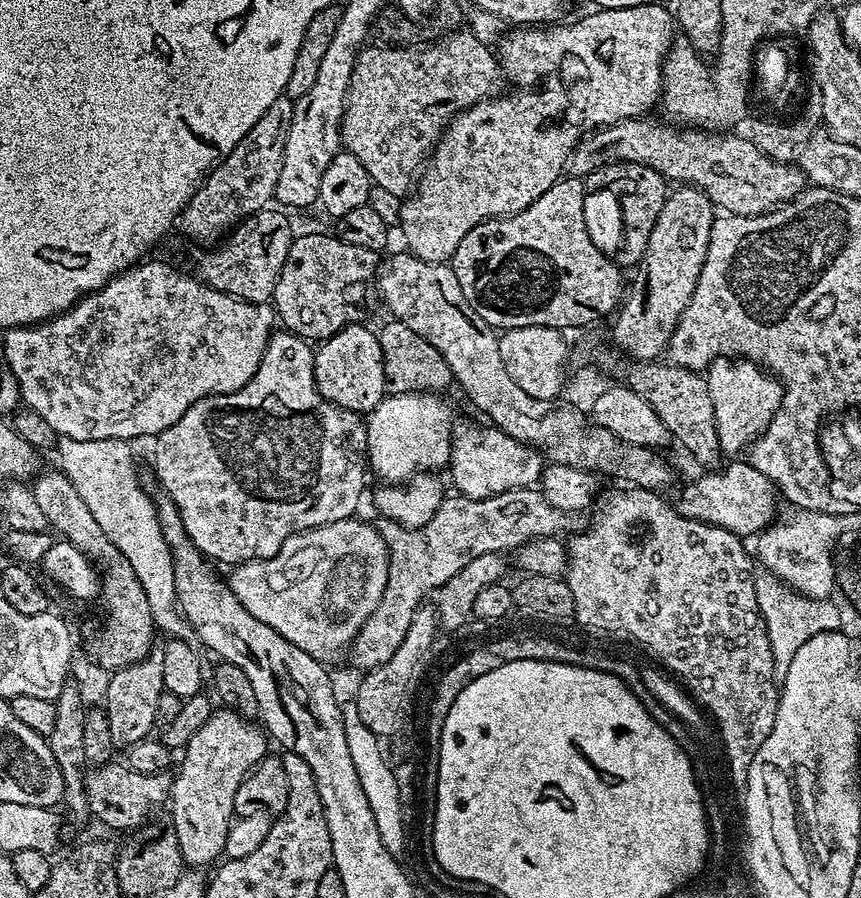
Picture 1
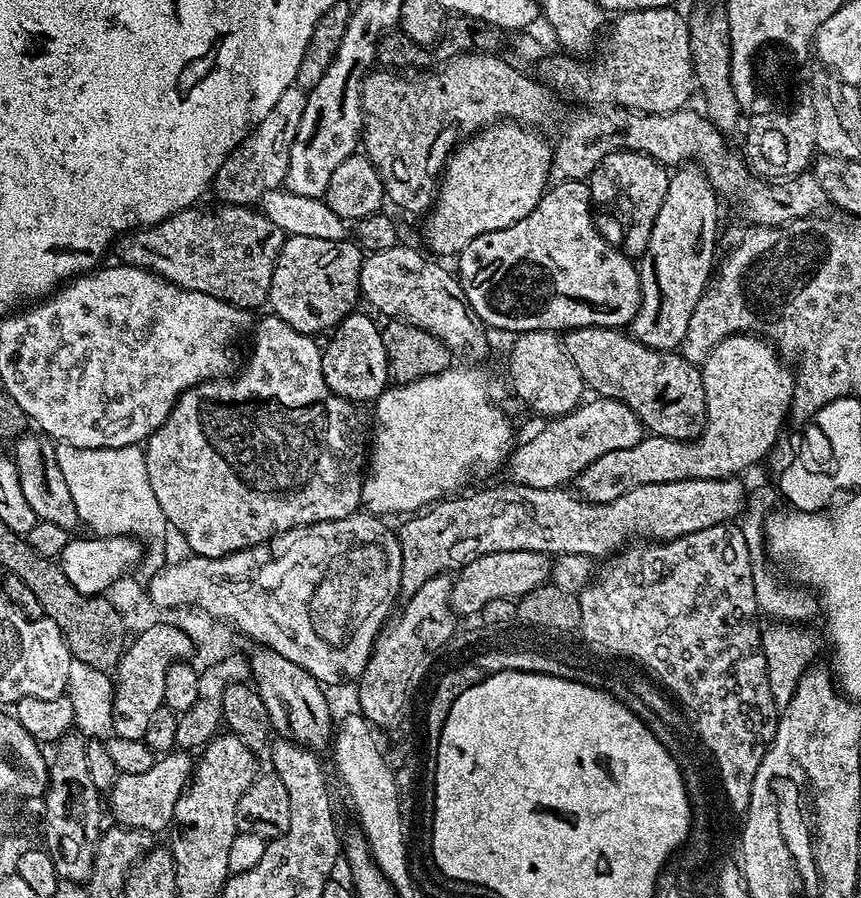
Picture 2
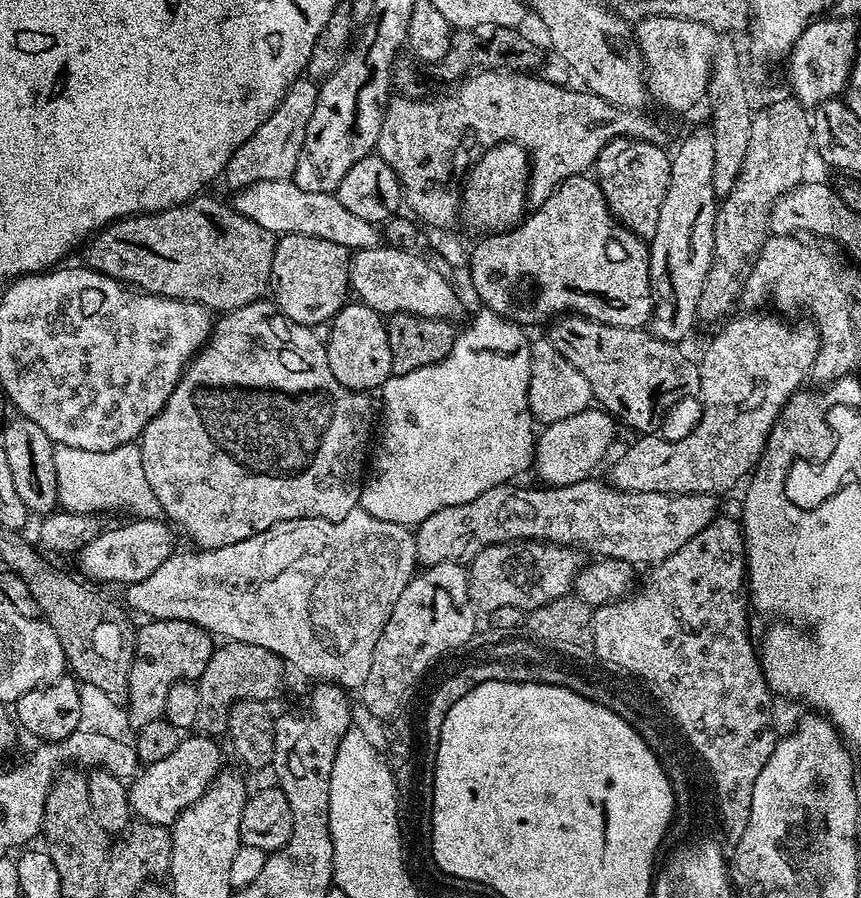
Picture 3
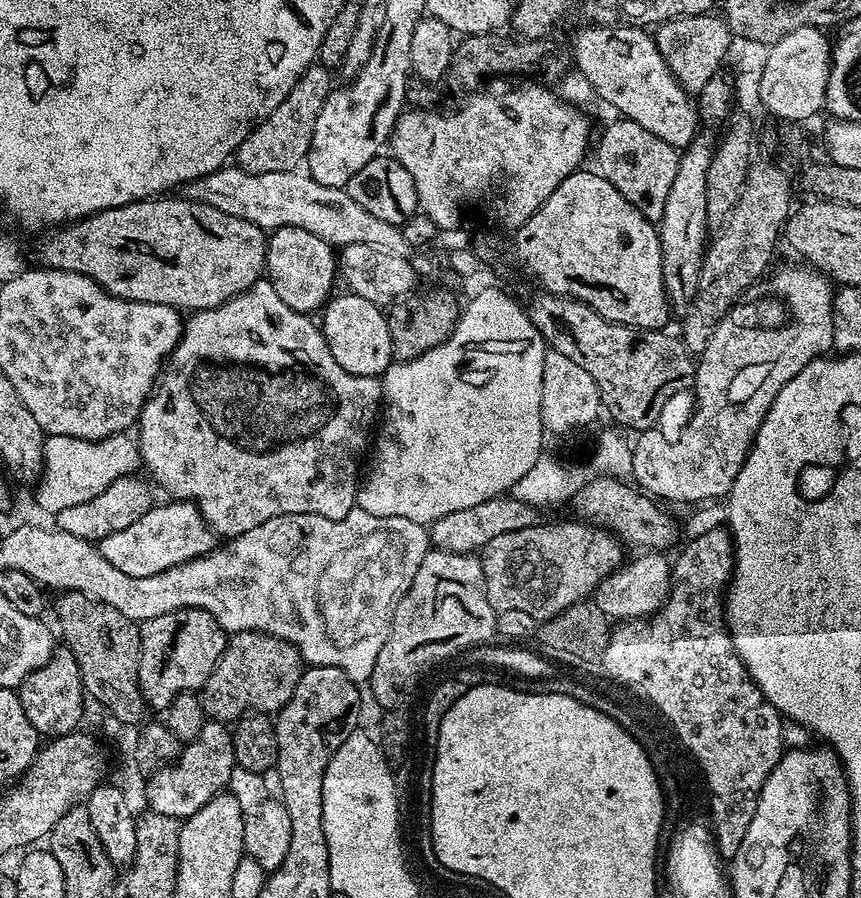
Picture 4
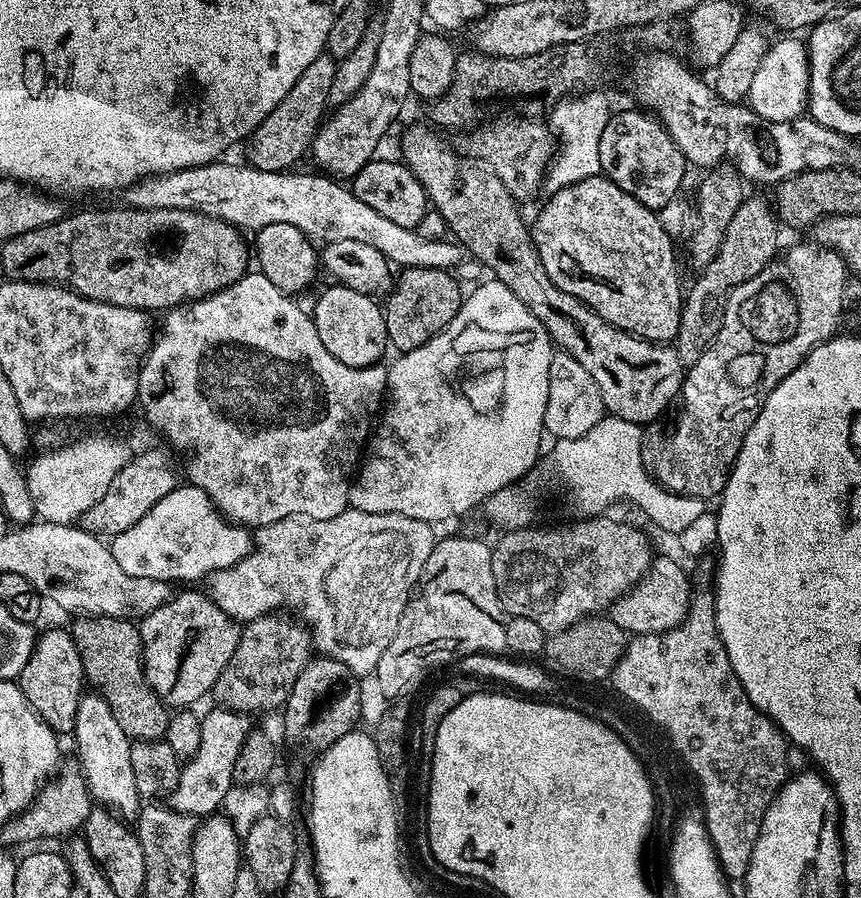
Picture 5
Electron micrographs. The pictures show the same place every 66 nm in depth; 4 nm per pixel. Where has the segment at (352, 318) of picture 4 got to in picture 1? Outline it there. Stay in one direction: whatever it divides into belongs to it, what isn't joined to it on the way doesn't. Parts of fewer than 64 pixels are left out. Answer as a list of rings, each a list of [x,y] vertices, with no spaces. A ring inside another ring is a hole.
[[[360,322],[346,325],[323,341],[314,352],[314,378],[322,398],[340,408],[361,414],[367,414],[379,406],[386,395],[380,337],[364,326]]]

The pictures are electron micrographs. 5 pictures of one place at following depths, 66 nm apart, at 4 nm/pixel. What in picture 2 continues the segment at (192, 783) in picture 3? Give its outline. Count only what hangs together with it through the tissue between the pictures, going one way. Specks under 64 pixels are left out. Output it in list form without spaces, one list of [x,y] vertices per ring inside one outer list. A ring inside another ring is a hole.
[[[180,751],[161,755],[153,768],[146,770],[146,774],[119,773],[106,796],[107,807],[108,804],[112,807],[112,816],[116,819],[113,821],[119,827],[159,834],[167,824],[173,823],[174,806],[178,806],[178,798],[186,791],[194,771],[193,757]]]

